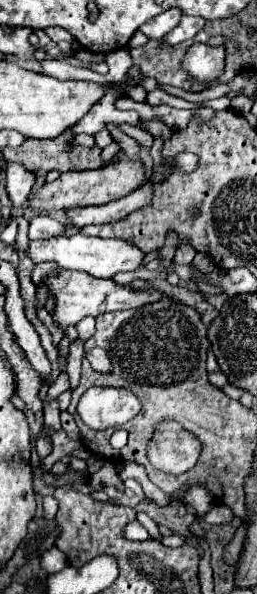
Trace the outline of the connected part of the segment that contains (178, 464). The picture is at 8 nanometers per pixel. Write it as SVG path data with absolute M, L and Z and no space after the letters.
M160 421L148 443L147 456L156 469L182 474L192 469L200 457L200 441L186 433L176 421Z

